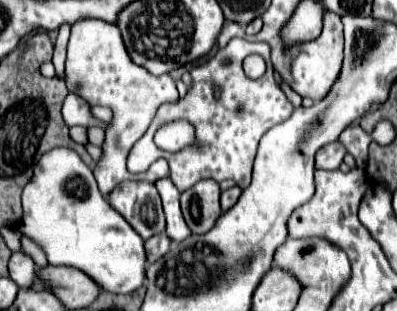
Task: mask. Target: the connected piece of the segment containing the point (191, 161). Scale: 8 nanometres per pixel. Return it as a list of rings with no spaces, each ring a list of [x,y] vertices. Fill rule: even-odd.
[[[231,38],[231,42],[223,50],[219,50],[211,60],[195,66],[191,70],[191,76],[193,76],[193,88],[179,102],[163,104],[159,108],[145,136],[131,148],[127,158],[127,168],[131,174],[137,174],[149,168],[149,156],[163,156],[169,162],[171,180],[179,192],[189,190],[191,186],[195,186],[199,180],[205,178],[213,178],[217,182],[233,178],[239,184],[239,188],[245,188],[251,182],[251,168],[261,136],[269,128],[285,122],[293,112],[291,102],[275,82],[275,70],[271,64],[271,46],[267,46],[267,42],[249,42],[243,38]],[[249,54],[261,54],[263,60],[267,60],[267,72],[257,80],[251,80],[243,72],[243,60]],[[215,84],[219,84],[223,90],[221,98],[217,100],[213,96]],[[177,118],[193,122],[195,144],[179,152],[163,152],[155,146],[153,132],[159,128],[159,124]]]

